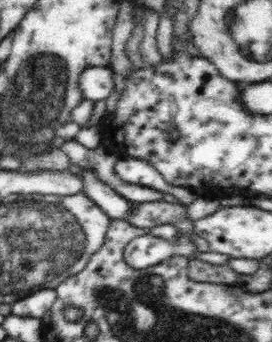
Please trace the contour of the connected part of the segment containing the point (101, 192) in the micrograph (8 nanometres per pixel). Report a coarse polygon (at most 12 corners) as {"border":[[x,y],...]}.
{"border":[[91,169],[80,179],[84,194],[111,219],[126,221],[135,204]]}

